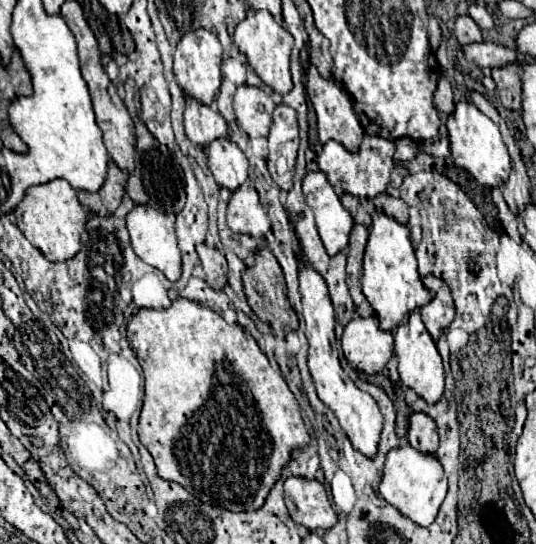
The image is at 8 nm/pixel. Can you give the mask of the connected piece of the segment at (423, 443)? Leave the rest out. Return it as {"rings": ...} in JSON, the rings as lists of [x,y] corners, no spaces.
{"rings":[[[412,413],[410,429],[408,429],[408,443],[422,453],[436,453],[438,429],[436,429],[436,423],[430,415]]]}

